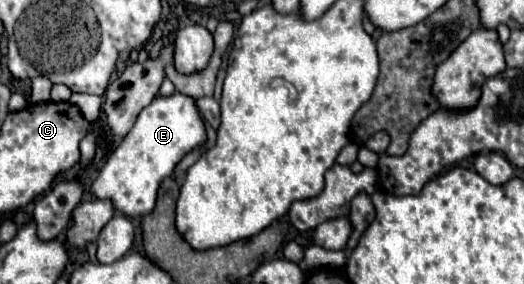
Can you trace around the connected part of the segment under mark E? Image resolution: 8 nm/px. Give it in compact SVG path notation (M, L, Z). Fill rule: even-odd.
M178 91L170 97L158 95L146 109L142 109L134 127L110 153L92 183L92 193L98 199L110 199L114 207L128 217L148 215L154 209L160 183L174 173L184 155L204 143L206 129L198 107L194 105L194 99Z

